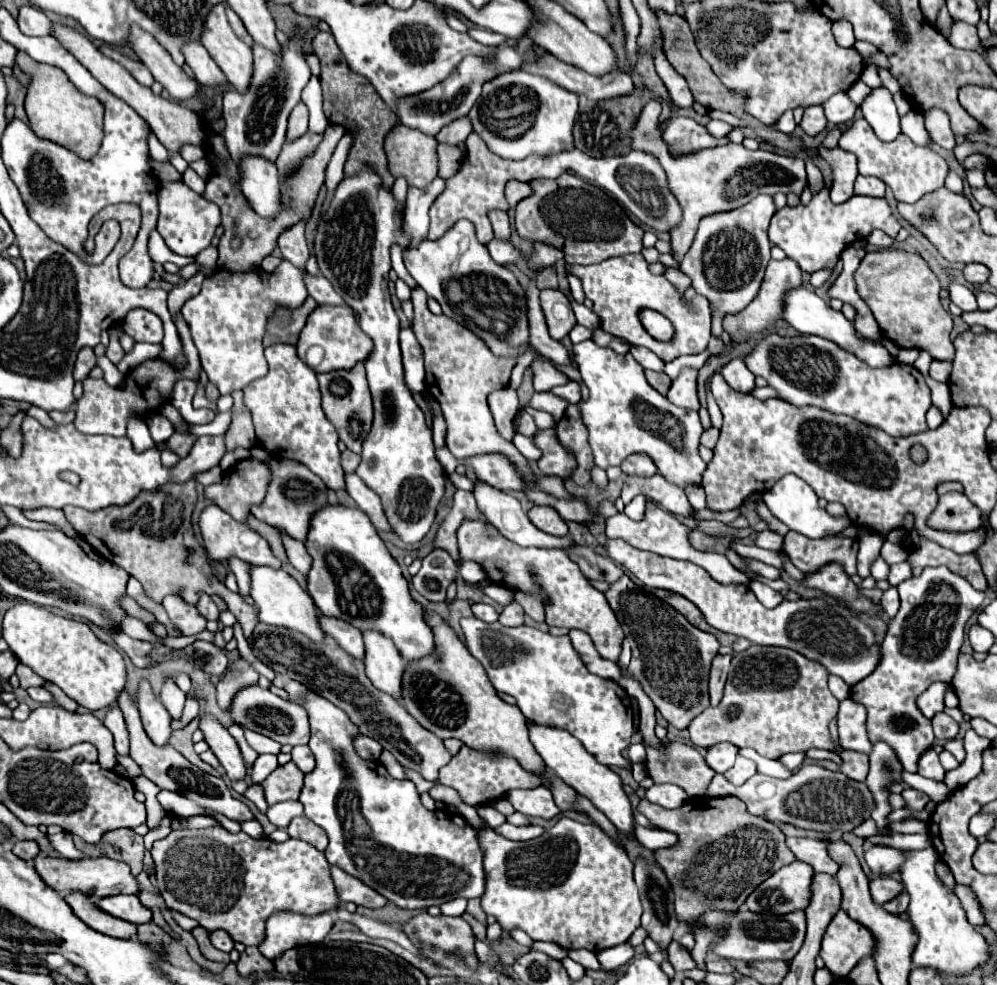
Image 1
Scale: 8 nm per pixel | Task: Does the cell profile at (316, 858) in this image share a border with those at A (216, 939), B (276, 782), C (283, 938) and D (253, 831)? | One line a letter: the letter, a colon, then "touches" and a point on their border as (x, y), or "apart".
A: touches (225, 931)
B: apart
C: touches (290, 912)
D: touches (252, 837)

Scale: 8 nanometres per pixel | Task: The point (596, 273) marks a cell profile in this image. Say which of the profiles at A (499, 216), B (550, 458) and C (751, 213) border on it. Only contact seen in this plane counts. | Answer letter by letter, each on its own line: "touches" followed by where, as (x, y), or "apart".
A: apart
B: apart
C: touches (704, 297)

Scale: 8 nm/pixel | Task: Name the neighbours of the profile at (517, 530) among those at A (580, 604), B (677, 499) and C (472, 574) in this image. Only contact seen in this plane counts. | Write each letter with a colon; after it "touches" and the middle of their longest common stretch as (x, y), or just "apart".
A: touches (517, 543)
B: apart
C: apart

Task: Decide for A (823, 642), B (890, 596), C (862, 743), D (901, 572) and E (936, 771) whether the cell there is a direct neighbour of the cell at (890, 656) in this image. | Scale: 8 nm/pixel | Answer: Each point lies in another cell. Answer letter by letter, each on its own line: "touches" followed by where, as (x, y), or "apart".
A: touches (872, 670)
B: touches (899, 604)
C: touches (865, 718)
D: touches (904, 580)
E: touches (920, 756)

